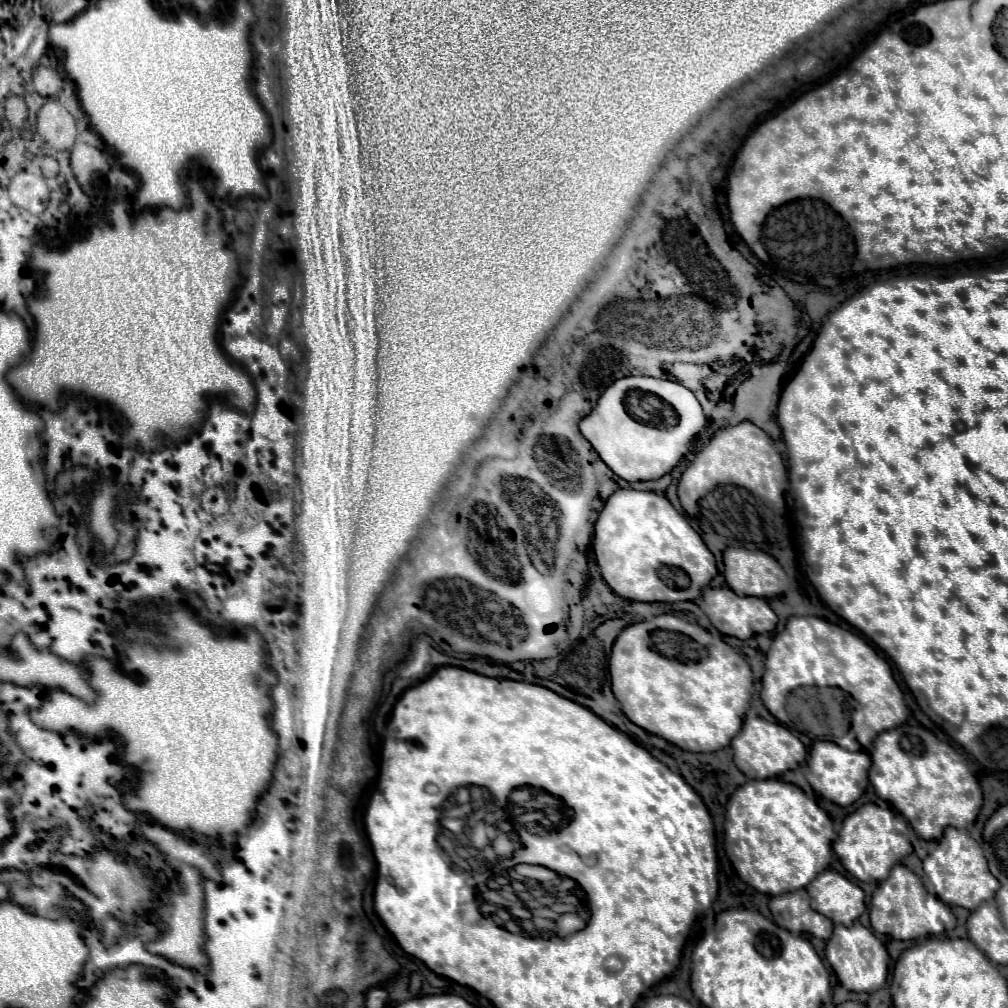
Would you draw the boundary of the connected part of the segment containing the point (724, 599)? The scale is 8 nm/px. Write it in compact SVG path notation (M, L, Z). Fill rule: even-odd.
M724 585L724 587L704 587L704 591L702 591L702 609L720 633L732 635L732 637L738 637L738 639L750 639L752 635L774 631L776 621L778 621L776 613L770 609L766 599L740 597L728 585Z

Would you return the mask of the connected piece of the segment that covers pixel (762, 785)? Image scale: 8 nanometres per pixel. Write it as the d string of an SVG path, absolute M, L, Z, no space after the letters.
M781 775L762 780L748 779L746 777L746 783L738 785L738 789L736 789L736 791L728 797L728 801L726 801L724 821L722 821L720 825L714 821L714 825L715 829L724 829L724 849L737 875L740 875L740 879L742 879L744 883L748 883L750 887L754 887L756 891L766 893L766 895L782 895L782 893L788 893L788 891L796 891L796 889L806 887L806 885L808 885L808 883L810 883L810 881L812 881L820 871L824 871L824 869L830 865L830 861L833 859L832 845L836 838L833 821L830 821L830 817L828 817L828 813L826 813L824 809L818 807L815 798L808 796L804 791L802 791L802 789L800 789L800 787L796 787L796 785L792 785L792 783L786 783L786 781L783 781Z

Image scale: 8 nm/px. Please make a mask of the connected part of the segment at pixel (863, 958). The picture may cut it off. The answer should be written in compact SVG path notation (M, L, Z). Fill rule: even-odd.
M854 921L850 927L836 925L832 937L826 943L826 959L836 971L840 983L850 991L866 991L872 993L886 983L888 975L888 951L880 939L874 937L870 929L866 929L860 921Z

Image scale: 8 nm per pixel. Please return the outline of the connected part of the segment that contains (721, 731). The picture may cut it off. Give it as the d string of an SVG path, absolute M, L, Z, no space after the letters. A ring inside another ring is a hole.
M658 615L656 619L626 627L612 649L610 677L612 691L632 723L694 753L712 753L730 745L742 727L752 689L748 663L728 643L712 637L700 625L692 625L674 615ZM662 627L694 627L694 639ZM700 643L710 643L708 657L702 661L682 663L668 659L668 655L704 655L706 651Z

